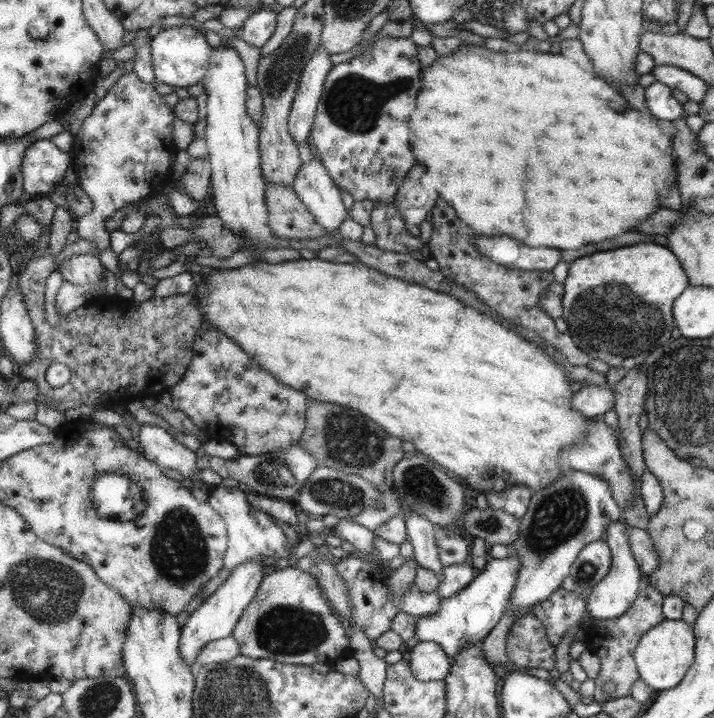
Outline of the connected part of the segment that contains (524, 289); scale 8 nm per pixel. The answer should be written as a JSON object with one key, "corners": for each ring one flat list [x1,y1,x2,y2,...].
{"corners":[[437,200,431,210,432,233,425,244,429,257,438,264,440,273,455,284,472,292,483,305,493,309,505,324,519,325,534,330,546,343,554,346,573,366,586,366,590,356,581,352,569,336,555,329,553,320,537,306,542,290,555,280,551,271,526,271,515,267,504,267,481,255,472,245,475,233,471,232,461,220,457,220,453,208,447,202]]}

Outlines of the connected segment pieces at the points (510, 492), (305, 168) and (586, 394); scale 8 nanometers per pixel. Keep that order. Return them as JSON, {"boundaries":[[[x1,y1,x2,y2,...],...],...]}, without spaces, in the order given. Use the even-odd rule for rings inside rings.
{"boundaries":[[[511,486,503,492,484,494,487,504,493,510,504,510,507,514,520,519,527,510,533,492,525,486]],[[315,156,309,163,301,164,290,184,294,194,299,197,313,220,326,232,336,232,345,218,345,206,341,204,338,188,335,188,335,185,331,182,328,171]],[[592,384,577,390,572,394,572,400,569,401,571,409,581,413,587,419,600,418,607,410,614,408,614,396,611,386]]]}

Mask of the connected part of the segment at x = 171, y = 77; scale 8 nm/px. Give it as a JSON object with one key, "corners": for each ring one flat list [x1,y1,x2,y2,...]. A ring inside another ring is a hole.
{"corners":[[187,25,161,28,150,39,150,62,153,79,159,84,168,84,177,88,186,88,198,83,209,68,209,46,197,28]]}

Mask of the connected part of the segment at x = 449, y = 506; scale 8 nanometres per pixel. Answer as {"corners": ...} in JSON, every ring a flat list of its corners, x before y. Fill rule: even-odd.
{"corners":[[411,456,411,458,405,458,402,459,399,463,396,464,396,466,393,468,393,473,392,473,392,486,389,487,389,490,387,490,385,493,381,493,381,497,372,504,372,506,366,506,359,514,356,514,355,516,352,516,351,519,352,521,355,521,356,523,359,523,360,525,363,525,367,530,372,530,376,527,379,526,382,522,385,522,387,518,390,516,395,516,396,514,403,514,406,513,407,511,413,511,416,513,419,513,421,516,425,517,429,522,432,522,435,527,445,527,445,524,451,524,451,522,456,522,458,519,457,516,463,512,463,492,461,492,461,488,455,484,455,480,453,478,447,478,447,474,443,474,441,470,439,470,439,465,435,464,435,462,431,462,427,456]]}

